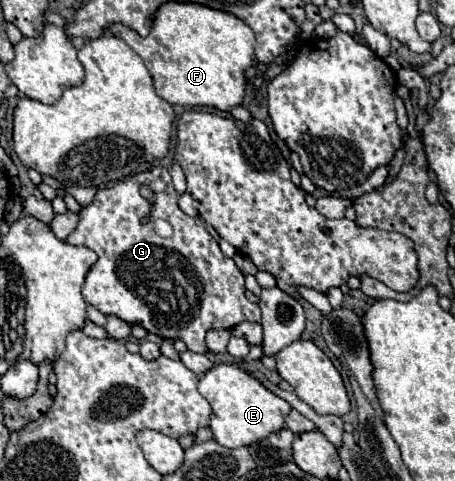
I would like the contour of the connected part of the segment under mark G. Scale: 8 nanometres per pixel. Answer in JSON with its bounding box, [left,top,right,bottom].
[66,166,260,354]

